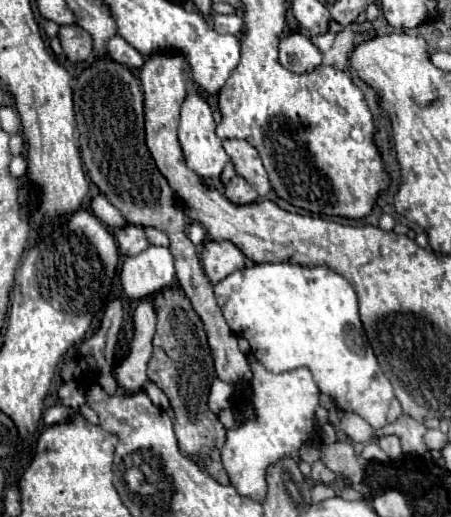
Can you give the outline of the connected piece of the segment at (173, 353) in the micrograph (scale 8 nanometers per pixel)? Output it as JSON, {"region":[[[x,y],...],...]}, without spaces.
{"region":[[[177,287],[161,289],[153,295],[153,301],[157,309],[157,333],[153,337],[153,357],[149,361],[147,375],[169,397],[171,409],[175,411],[173,427],[181,453],[195,459],[207,475],[213,475],[213,479],[217,479],[217,483],[229,485],[231,481],[221,461],[221,449],[227,441],[227,431],[219,423],[217,415],[207,407],[215,369],[203,323],[193,311],[189,299]]]}

